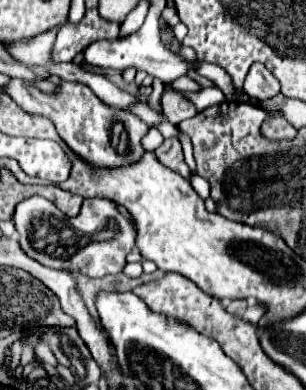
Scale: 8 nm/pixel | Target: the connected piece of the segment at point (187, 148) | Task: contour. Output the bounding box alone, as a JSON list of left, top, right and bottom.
[177,126,196,172]

